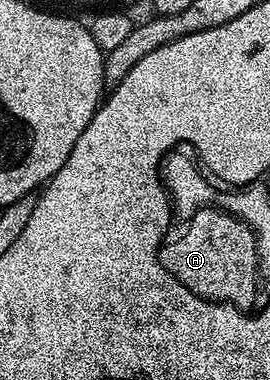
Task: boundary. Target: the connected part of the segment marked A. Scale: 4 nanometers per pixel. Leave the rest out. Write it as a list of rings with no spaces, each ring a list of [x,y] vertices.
[[[201,212],[169,248],[161,249],[165,251],[161,265],[192,292],[205,292],[205,296],[249,296],[249,292],[253,292],[253,235],[237,216],[229,220],[229,216],[217,216],[217,212]]]

